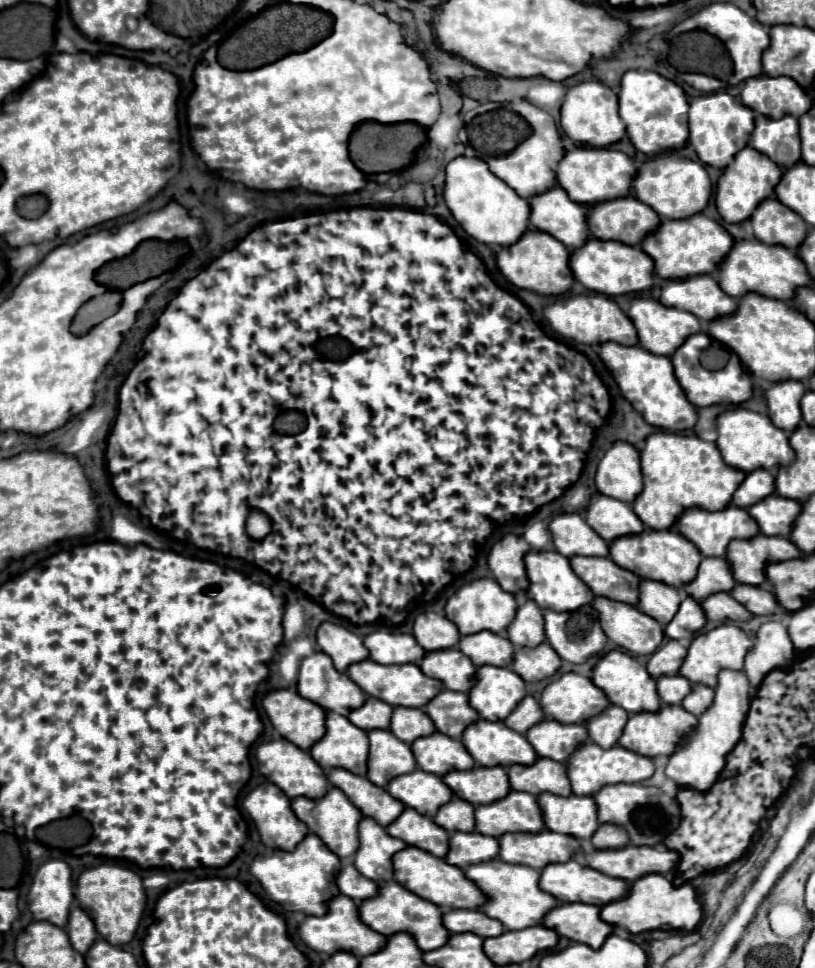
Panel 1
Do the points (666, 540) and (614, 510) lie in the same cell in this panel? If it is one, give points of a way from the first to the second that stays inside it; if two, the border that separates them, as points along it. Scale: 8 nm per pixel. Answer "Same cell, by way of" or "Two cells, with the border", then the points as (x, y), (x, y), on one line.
Two cells, with the border (609, 544), (612, 543), (612, 541), (619, 539), (619, 536), (635, 535), (636, 533), (644, 532), (647, 528)

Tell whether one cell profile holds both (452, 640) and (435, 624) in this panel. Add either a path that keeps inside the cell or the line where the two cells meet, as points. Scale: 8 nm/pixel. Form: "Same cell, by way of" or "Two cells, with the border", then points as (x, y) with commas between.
Same cell, by way of (451, 636)

